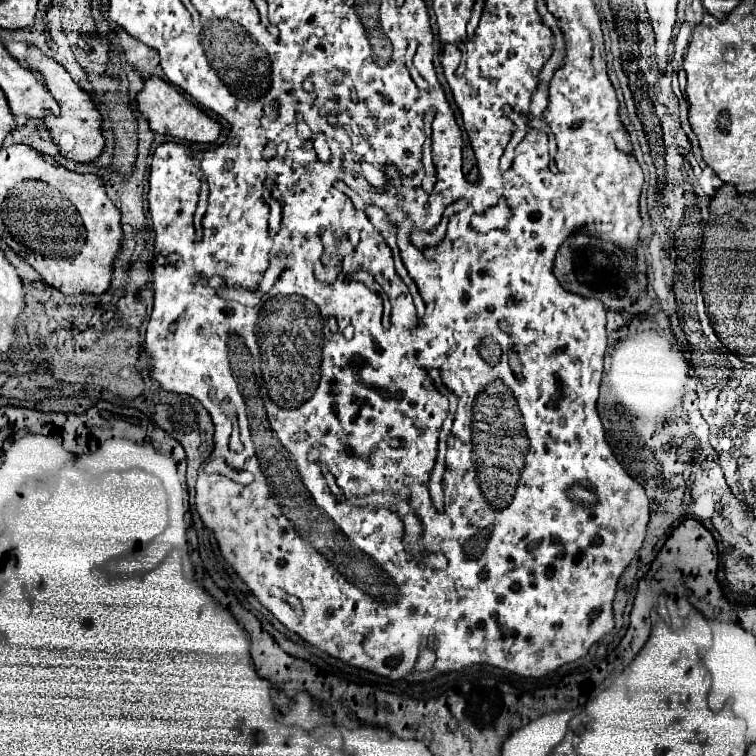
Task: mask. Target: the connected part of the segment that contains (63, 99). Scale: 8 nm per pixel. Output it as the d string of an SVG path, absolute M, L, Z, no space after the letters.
M29 47L27 65L31 69L37 69L47 79L45 83L61 107L61 119L49 119L49 133L51 133L55 145L59 147L59 153L77 163L95 163L99 159L99 155L103 153L105 135L103 135L103 127L101 127L101 113L95 107L93 99L69 77L67 71L63 71L63 67L59 63L41 55L41 51L37 51L35 47Z

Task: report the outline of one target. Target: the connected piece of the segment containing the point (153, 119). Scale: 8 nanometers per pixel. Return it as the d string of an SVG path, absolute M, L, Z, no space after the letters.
M161 77L145 79L145 87L137 97L139 111L149 119L149 125L155 133L171 135L177 139L187 139L191 143L215 143L221 135L221 125L213 121L203 109L191 105L171 83L163 81Z

